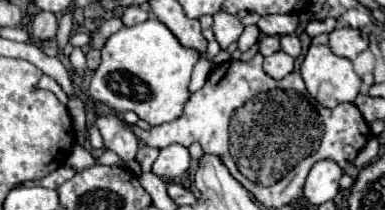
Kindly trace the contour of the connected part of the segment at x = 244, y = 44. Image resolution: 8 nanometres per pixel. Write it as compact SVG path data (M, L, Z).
M253 24L253 26L245 26L245 32L241 34L241 38L239 38L239 50L241 52L247 52L257 40L259 40L259 36L261 36L261 32L259 32L259 28Z

